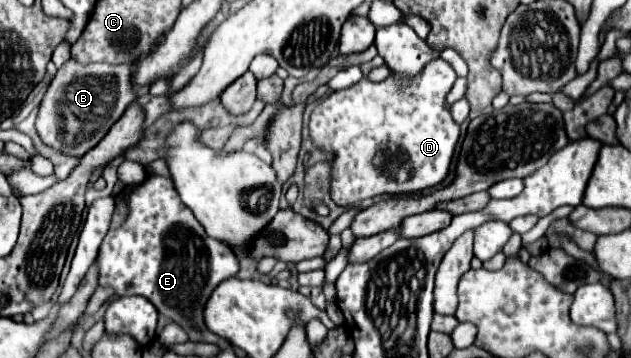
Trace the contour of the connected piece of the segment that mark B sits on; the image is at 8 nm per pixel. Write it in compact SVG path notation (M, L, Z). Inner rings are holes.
M69 59L57 71L41 101L35 127L43 143L69 155L85 155L89 149L93 149L135 99L135 91L129 87L129 71L129 65L101 63L85 67Z

